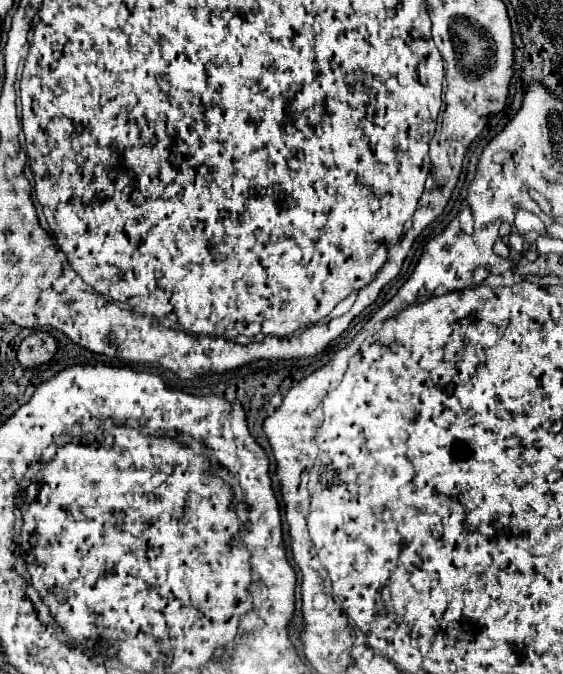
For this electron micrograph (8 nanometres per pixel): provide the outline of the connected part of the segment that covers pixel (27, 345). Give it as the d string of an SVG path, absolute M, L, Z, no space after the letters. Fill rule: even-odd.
M32 333L30 337L26 337L18 349L18 361L22 363L22 367L34 367L34 365L42 365L46 361L52 359L52 355L56 353L58 343L52 335L48 333Z

